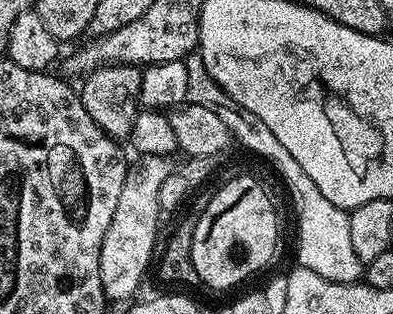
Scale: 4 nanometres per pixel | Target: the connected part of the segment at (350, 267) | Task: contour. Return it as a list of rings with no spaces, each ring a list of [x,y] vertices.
[[[198,50],[185,57],[184,61],[187,66],[187,103],[205,106],[211,110],[225,123],[238,146],[240,144],[252,153],[272,162],[290,187],[298,220],[297,265],[312,270],[328,281],[338,281],[340,284],[357,283],[363,277],[364,265],[354,253],[354,246],[351,245],[349,213],[343,208],[334,206],[322,194],[286,146],[283,146],[282,142],[272,134],[266,122],[262,122],[262,118],[237,106],[234,100],[210,78]]]

